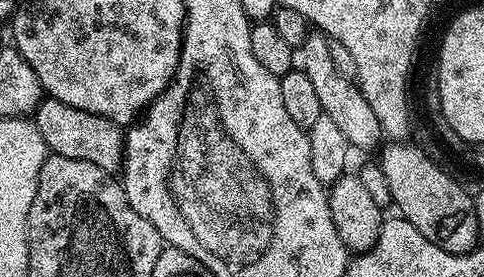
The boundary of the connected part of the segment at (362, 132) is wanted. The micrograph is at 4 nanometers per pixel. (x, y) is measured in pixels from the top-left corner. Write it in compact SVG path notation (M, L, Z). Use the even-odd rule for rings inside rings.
M318 32L308 33L307 39L297 48L298 65L305 72L305 76L309 76L309 81L321 99L324 114L329 116L329 120L334 120L338 130L345 135L348 147L355 149L356 146L359 150L374 151L380 145L379 138L384 137L381 124L377 116L373 116L373 108L369 108L369 100L365 100L358 85L337 72L336 65L332 63L327 41L328 39Z

